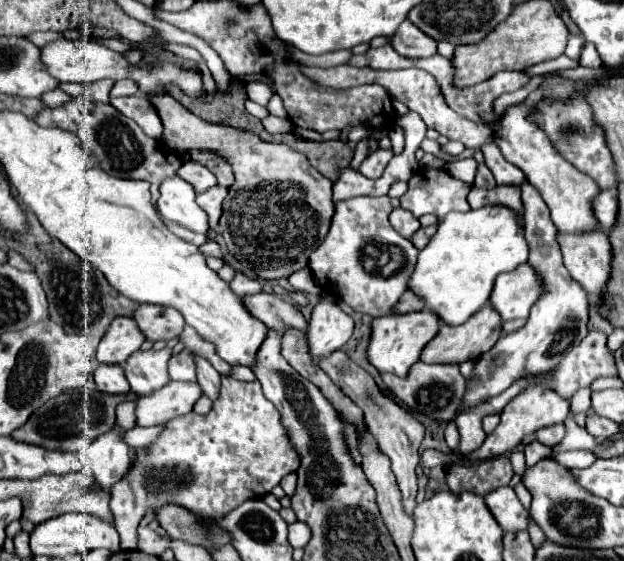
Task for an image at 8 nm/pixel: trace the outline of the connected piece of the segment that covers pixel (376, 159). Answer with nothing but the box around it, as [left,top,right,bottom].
[360,150,392,178]

